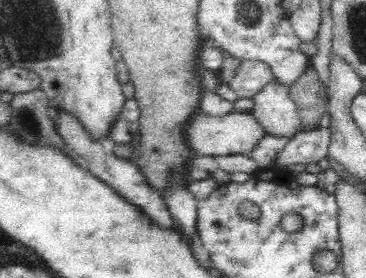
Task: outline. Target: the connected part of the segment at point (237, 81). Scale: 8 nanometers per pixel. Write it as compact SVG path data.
M253 59L244 60L234 76L227 85L236 92L237 98L253 99L253 96L257 96L263 87L275 79L267 63Z

